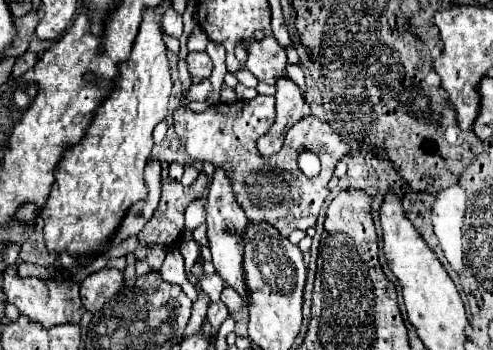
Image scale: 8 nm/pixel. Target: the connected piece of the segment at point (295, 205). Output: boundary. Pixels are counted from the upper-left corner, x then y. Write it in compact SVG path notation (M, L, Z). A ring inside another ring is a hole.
M257 94L249 102L233 102L233 104L213 104L205 112L195 114L189 108L177 108L175 114L175 132L183 142L189 158L199 162L211 162L215 168L225 170L231 180L233 194L247 214L251 224L269 222L283 236L289 236L295 228L307 230L315 226L319 210L329 194L329 180L333 176L337 160L341 160L349 146L341 140L339 134L331 130L327 122L317 118L303 118L297 126L291 128L285 136L283 148L273 156L261 156L257 148L257 140L273 126L275 122L275 98ZM303 150L311 150L321 160L321 174L315 178L307 178L299 166L297 156Z

